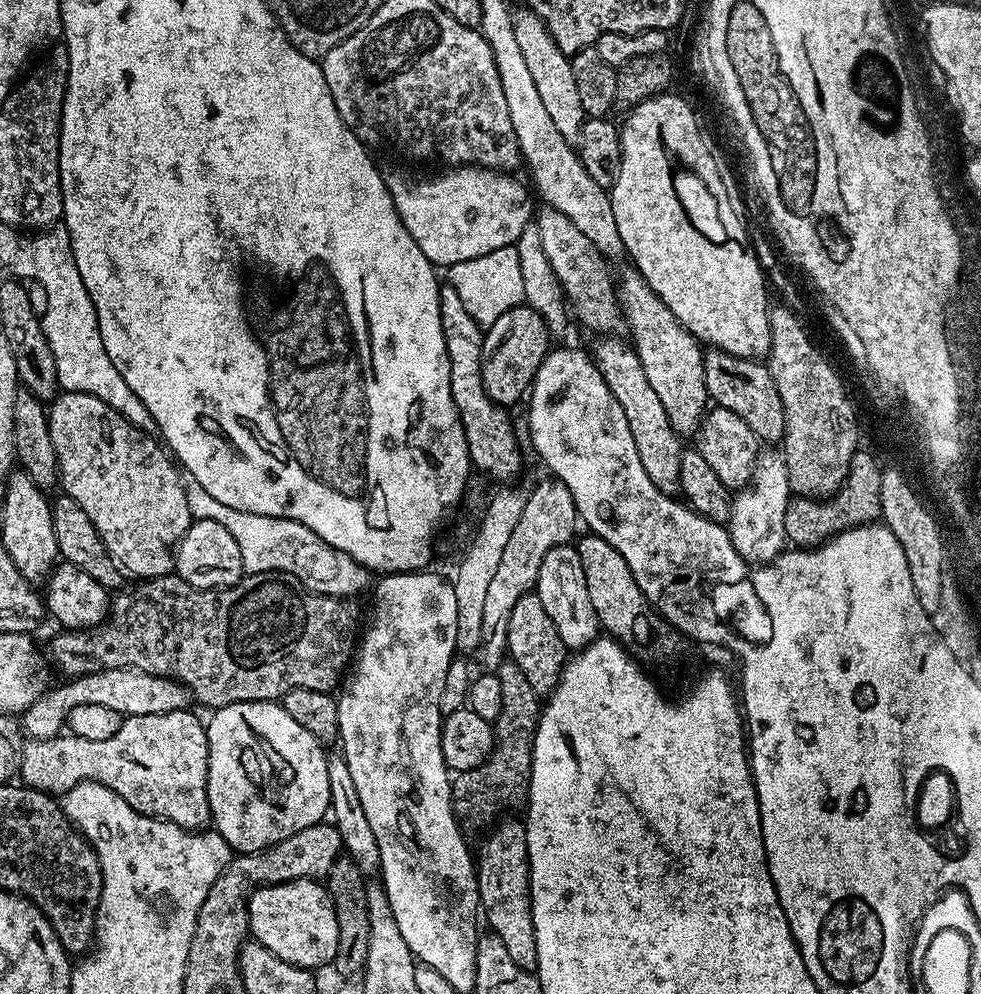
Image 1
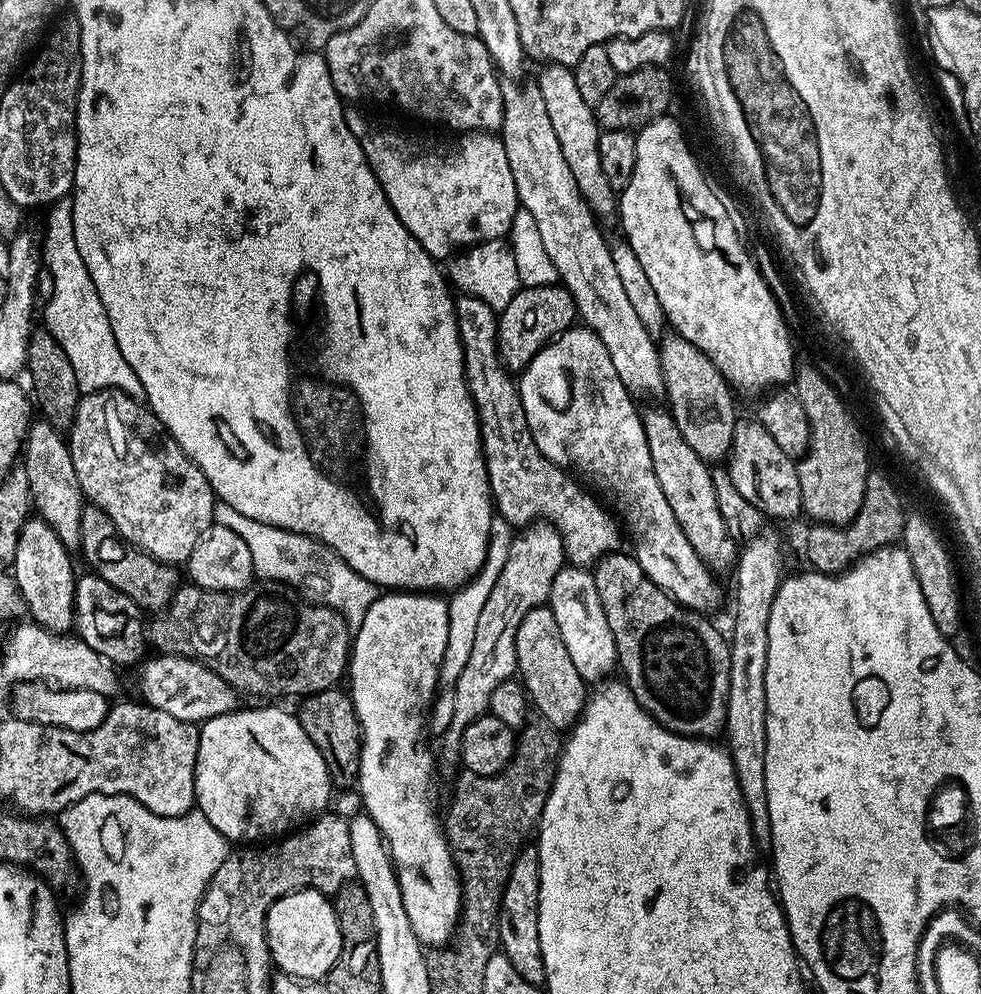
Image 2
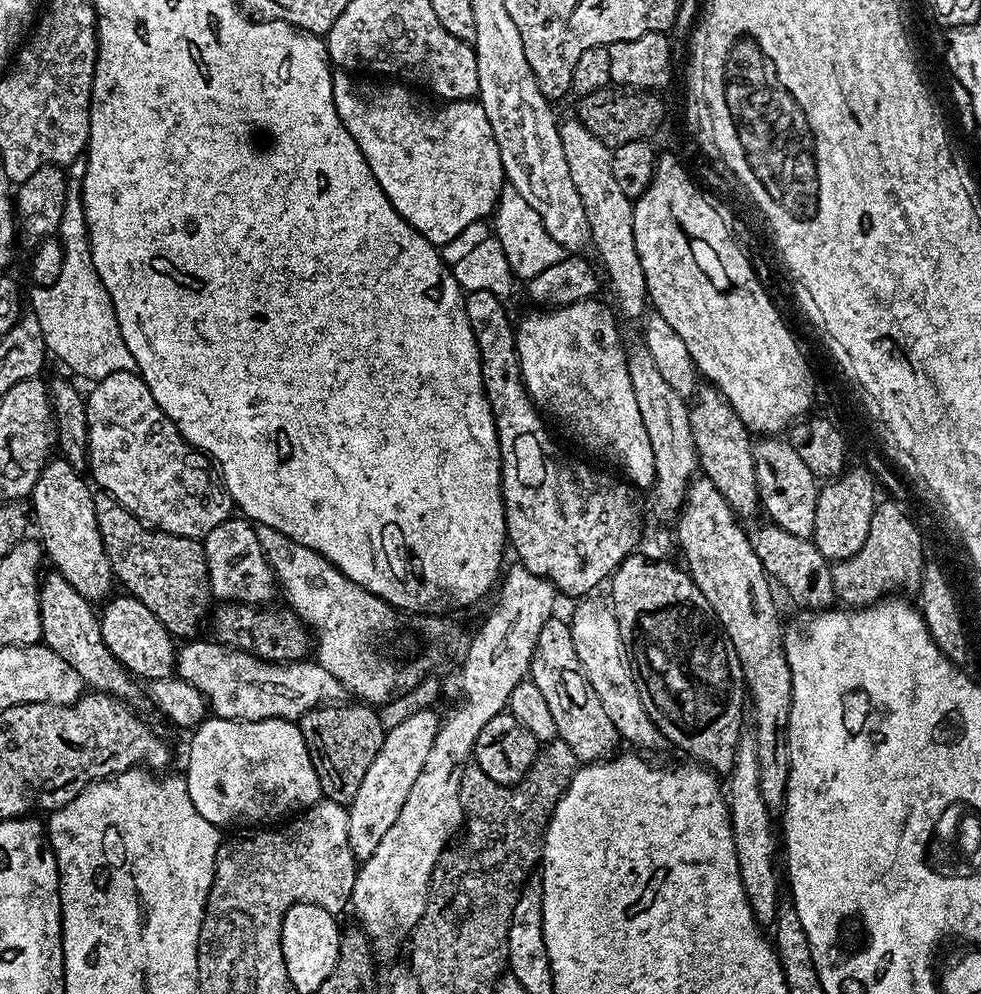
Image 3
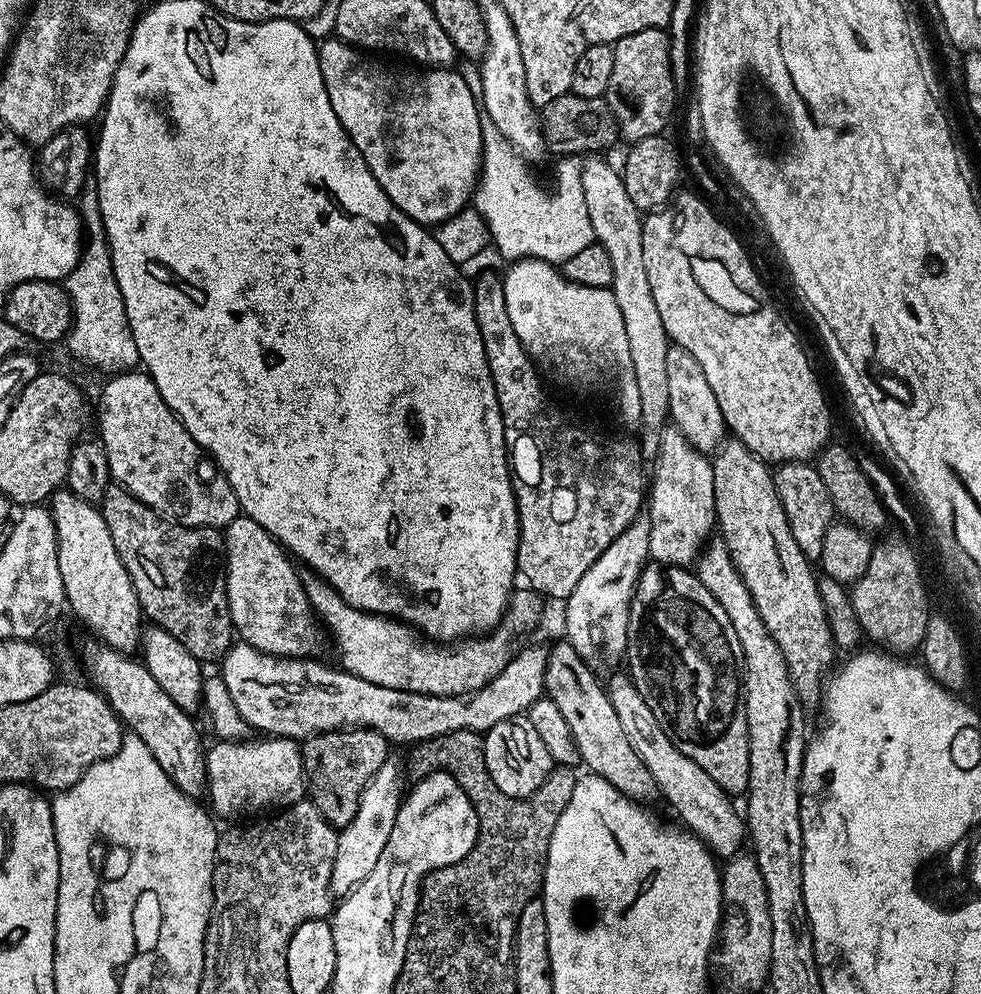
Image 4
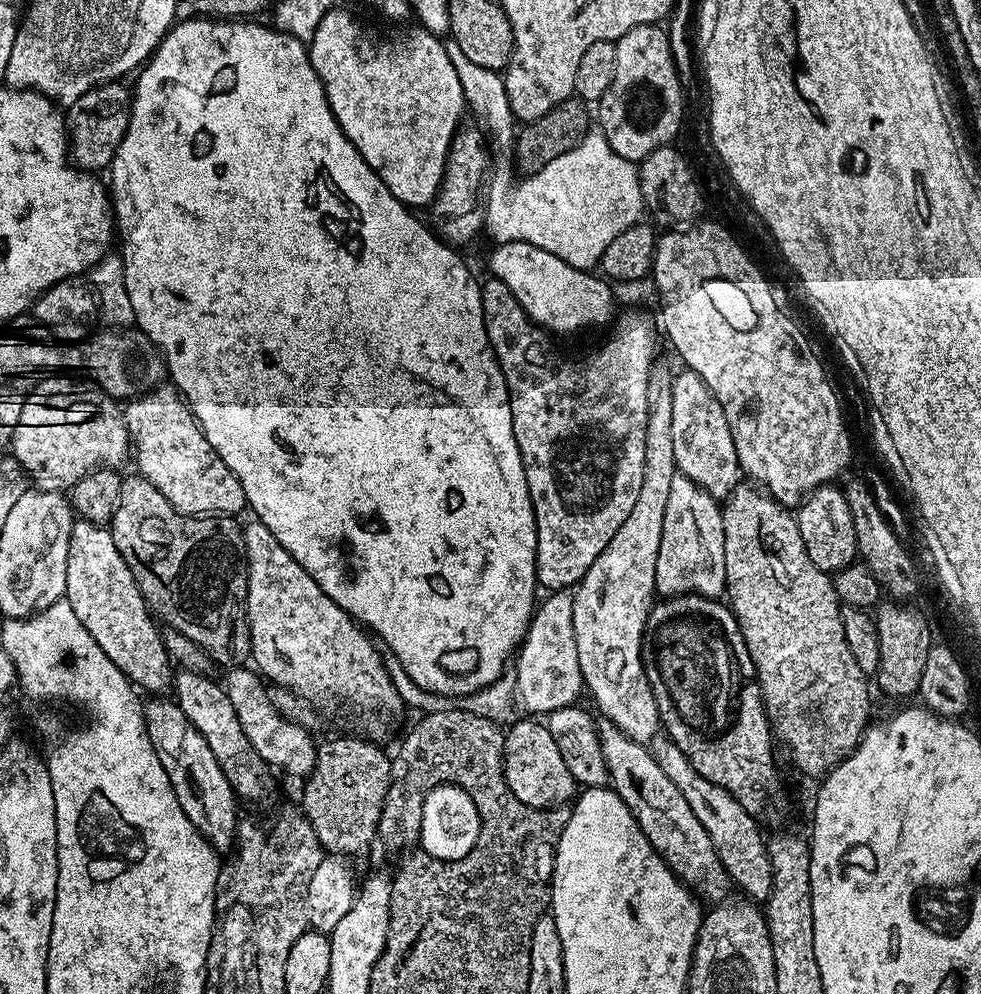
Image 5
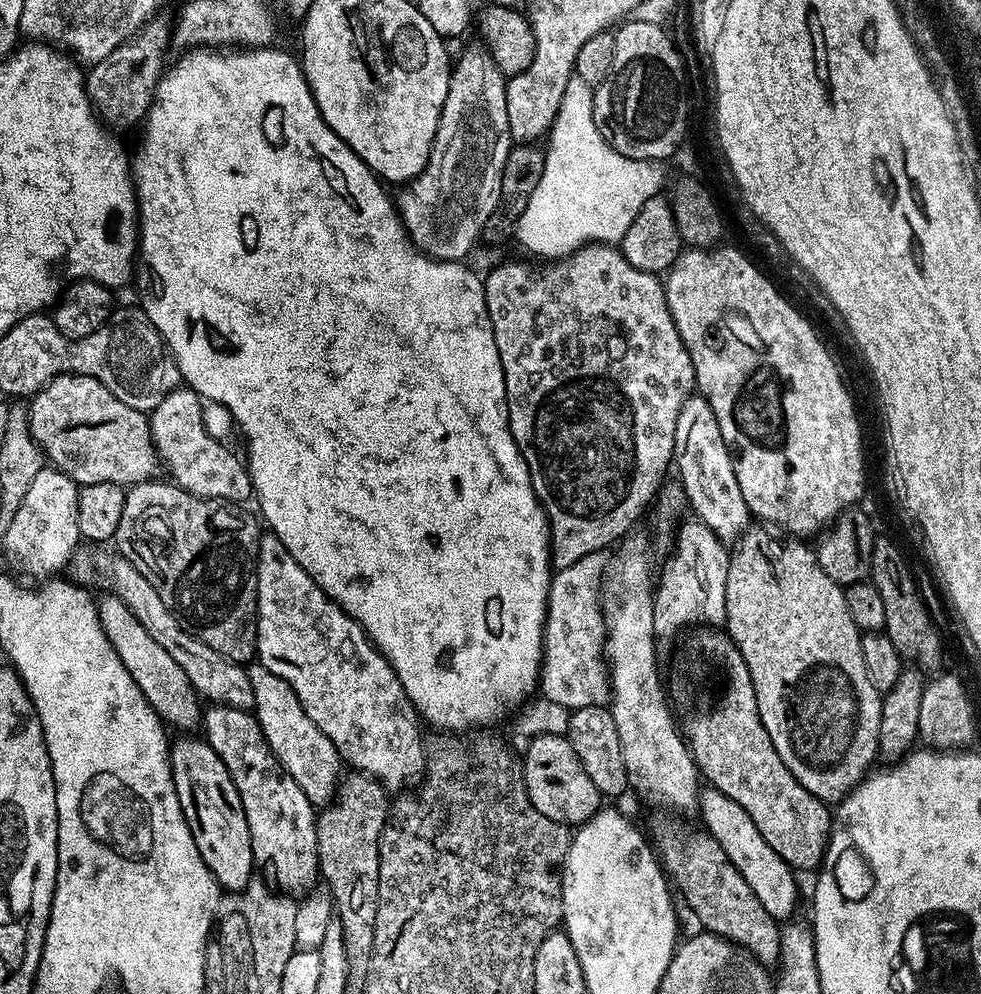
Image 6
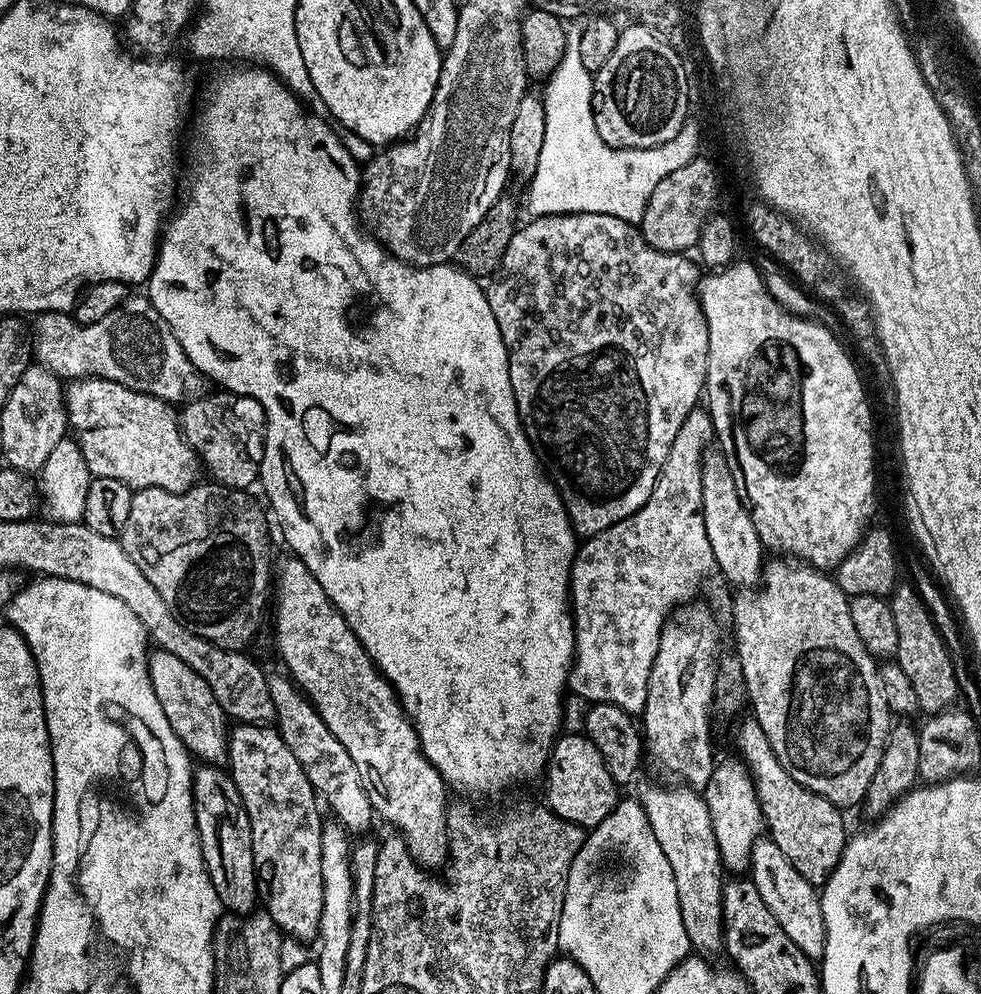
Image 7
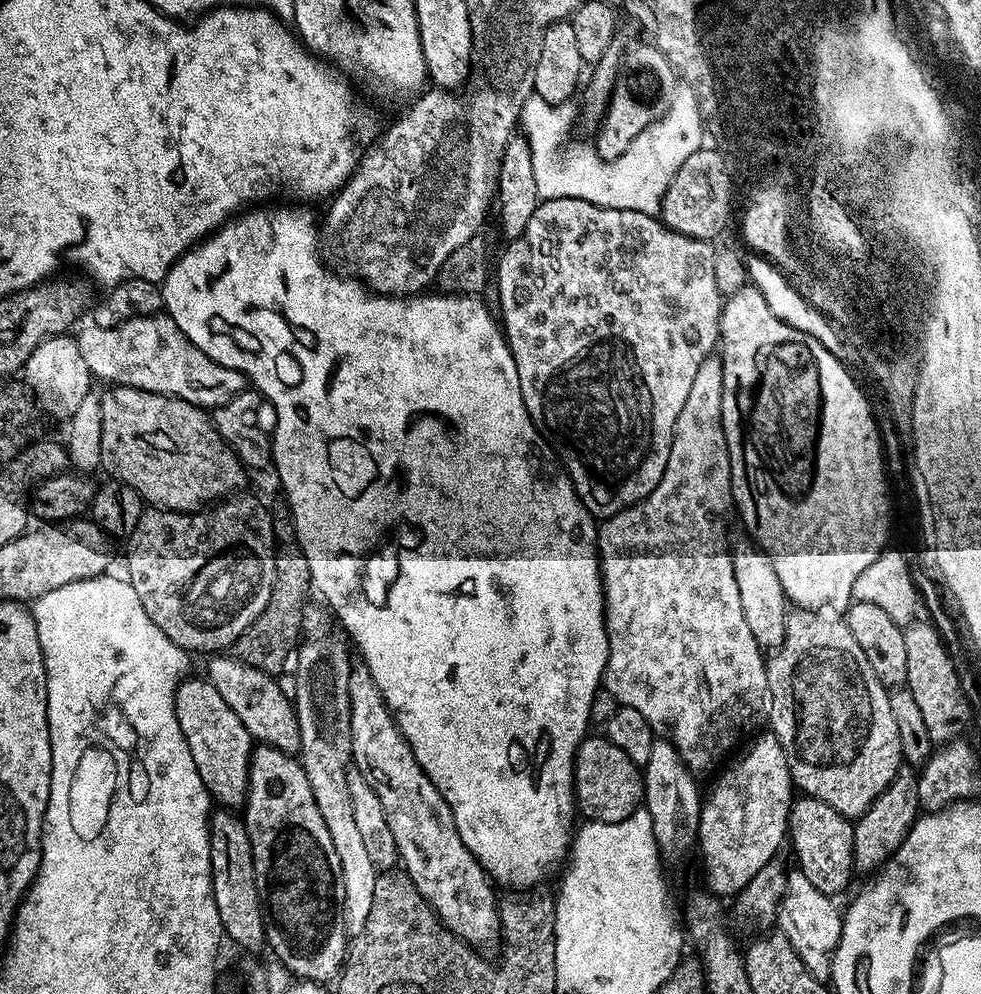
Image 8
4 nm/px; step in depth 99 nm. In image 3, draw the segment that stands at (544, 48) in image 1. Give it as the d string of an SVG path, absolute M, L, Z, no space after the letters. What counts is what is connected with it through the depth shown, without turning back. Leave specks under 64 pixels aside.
M578 118L572 120L561 119L559 121L560 137L562 138L562 151L566 153L566 166L570 166L570 179L574 182L574 190L578 190L578 198L582 198L582 210L586 210L586 222L590 226L592 235L590 244L600 255L600 262L604 266L603 275L612 279L612 290L616 294L616 302L620 306L619 311L628 316L645 315L649 307L648 287L646 286L646 274L642 270L642 258L638 258L638 246L634 246L634 214L632 206L634 201L623 192L614 178L614 166L612 165L612 149L608 148L594 134L590 134L588 127Z

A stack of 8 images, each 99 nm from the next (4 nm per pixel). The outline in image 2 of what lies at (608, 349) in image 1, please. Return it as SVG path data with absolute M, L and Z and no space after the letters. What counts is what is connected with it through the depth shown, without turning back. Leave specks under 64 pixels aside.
M660 408L645 411L642 416L654 478L658 478L658 486L662 486L666 502L670 502L670 510L674 510L674 518L678 518L678 526L682 526L682 534L686 534L686 542L694 546L698 558L702 558L702 562L713 573L721 574L727 568L729 571L738 559L738 544L728 532L726 522L722 522L722 510L718 510L718 494L714 494L709 465L703 456L690 450L690 445L686 438L682 438L682 430L678 430L672 413Z

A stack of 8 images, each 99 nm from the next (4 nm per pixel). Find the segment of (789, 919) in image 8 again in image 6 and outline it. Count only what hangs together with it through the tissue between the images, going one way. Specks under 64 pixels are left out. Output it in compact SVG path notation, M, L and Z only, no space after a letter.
M704 786L700 789L698 797L698 813L704 819L703 827L719 842L722 850L726 850L726 858L734 862L738 874L750 882L750 890L758 894L758 902L778 922L784 922L793 915L796 908L796 899L800 892L796 889L797 873L770 846L766 846L766 838L758 834L758 826L750 822L750 814L738 802L726 798L716 788Z

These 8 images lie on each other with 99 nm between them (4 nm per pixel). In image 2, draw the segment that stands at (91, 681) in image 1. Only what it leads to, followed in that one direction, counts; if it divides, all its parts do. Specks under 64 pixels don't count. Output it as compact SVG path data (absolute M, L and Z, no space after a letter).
M167 654L153 655L153 660L147 659L139 665L140 696L139 699L151 708L166 710L166 714L174 714L179 720L189 720L191 724L221 716L227 712L235 712L238 708L236 689L214 674L199 660L191 660L185 656L169 656Z

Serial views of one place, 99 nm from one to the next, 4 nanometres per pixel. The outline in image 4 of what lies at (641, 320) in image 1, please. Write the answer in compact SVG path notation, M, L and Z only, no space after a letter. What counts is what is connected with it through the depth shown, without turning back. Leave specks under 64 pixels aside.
M735 438L725 439L711 457L711 462L714 470L714 506L719 535L728 548L738 574L742 574L750 590L750 598L754 598L754 606L758 606L758 614L766 630L772 635L774 642L778 642L778 650L782 650L786 658L788 677L792 679L800 703L805 706L819 705L822 700L822 677L833 667L834 645L822 606L817 573L812 573L813 565L802 554L802 550L798 550L798 542L794 542L786 510L782 510L773 469L765 461L758 459L741 440Z

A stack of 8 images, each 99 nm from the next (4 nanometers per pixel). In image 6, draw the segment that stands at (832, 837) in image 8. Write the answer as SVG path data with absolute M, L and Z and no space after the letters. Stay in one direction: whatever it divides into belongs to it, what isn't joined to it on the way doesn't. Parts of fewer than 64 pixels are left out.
M700 626L692 634L693 636L684 644L684 664L688 667L689 674L696 679L696 685L692 688L692 705L688 708L686 743L692 752L692 760L696 763L701 777L711 787L726 794L726 798L730 798L744 807L746 814L750 814L750 822L754 822L754 826L758 826L758 834L762 834L762 838L766 838L766 846L770 846L770 850L774 850L774 854L778 854L778 858L782 858L793 870L803 874L803 872L810 871L811 868L819 869L824 862L824 851L828 849L828 837L832 834L833 813L830 811L829 805L825 801L819 800L814 794L810 794L810 790L806 790L806 786L802 786L802 782L798 782L798 778L794 778L794 774L790 774L790 770L786 770L782 758L778 758L778 750L774 750L774 742L770 742L770 734L766 734L766 726L762 726L762 718L758 714L758 702L754 694L754 682L750 682L750 670L738 650L738 646L730 639L727 631L716 626Z

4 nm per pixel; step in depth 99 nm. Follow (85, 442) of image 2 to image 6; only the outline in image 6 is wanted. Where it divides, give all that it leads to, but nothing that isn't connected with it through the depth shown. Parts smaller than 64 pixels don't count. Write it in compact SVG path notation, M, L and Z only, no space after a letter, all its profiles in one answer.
M187 386L176 388L150 414L152 441L156 454L174 483L182 490L203 500L244 502L253 495L252 479L247 463L236 452L231 452L220 440L215 440L204 425L202 397Z

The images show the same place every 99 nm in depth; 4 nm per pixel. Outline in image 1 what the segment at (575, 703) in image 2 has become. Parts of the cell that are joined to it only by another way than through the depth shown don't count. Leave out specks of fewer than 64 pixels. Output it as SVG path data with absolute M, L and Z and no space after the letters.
M535 591L518 598L510 610L507 655L516 663L518 670L526 674L526 682L530 682L538 694L551 693L560 681L560 673L564 671L566 663L566 649L562 638L558 638L558 630L554 630L554 622L550 622L550 614L546 614Z

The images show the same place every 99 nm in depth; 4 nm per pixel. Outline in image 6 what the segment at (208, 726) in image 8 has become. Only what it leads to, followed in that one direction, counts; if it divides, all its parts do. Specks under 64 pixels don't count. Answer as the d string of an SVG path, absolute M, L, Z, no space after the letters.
M114 594L107 595L98 600L100 625L104 627L104 633L122 658L126 670L130 670L130 676L134 678L138 690L142 690L146 702L150 702L165 725L199 729L202 724L202 697L194 690L190 678L186 678L186 670L182 670L182 666L178 666L178 662L174 662L174 658L170 658L170 654L166 654L166 650L162 650L162 646L158 646L154 638L150 638L150 634L146 634L142 622L134 618L126 602L122 602Z

